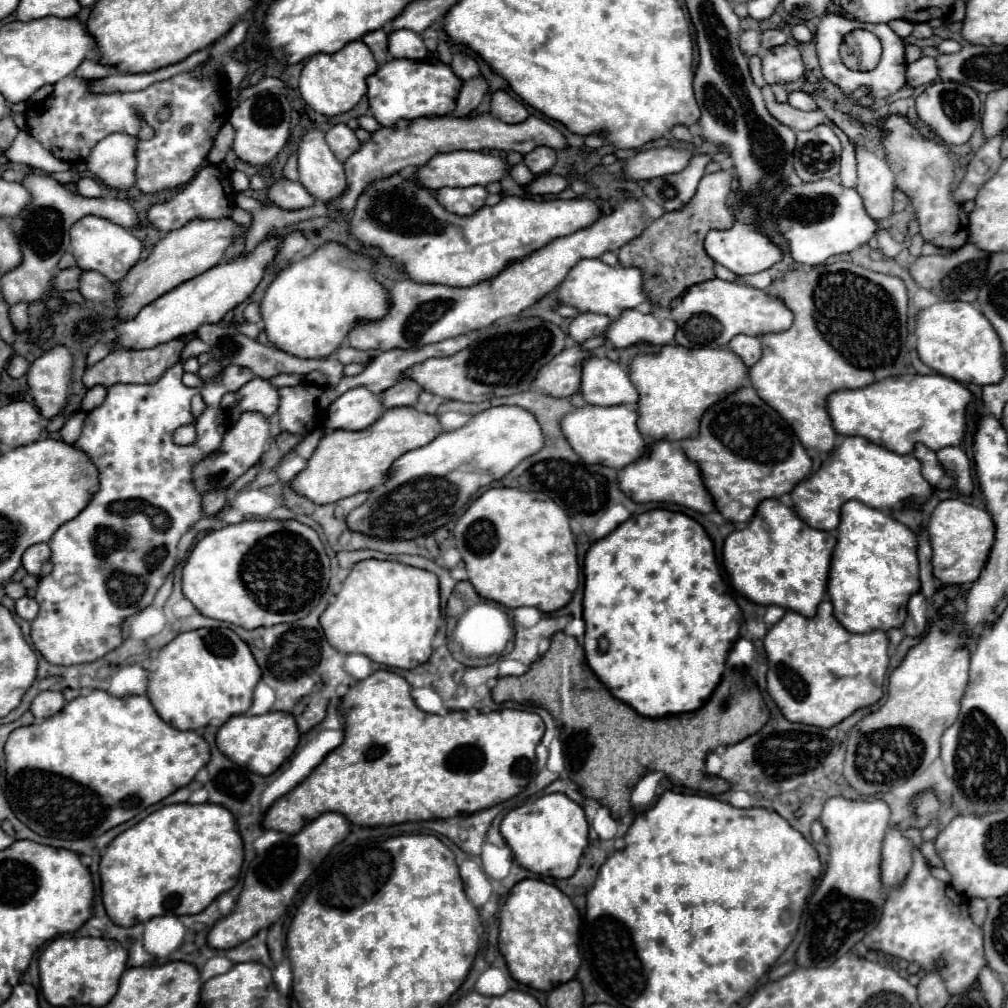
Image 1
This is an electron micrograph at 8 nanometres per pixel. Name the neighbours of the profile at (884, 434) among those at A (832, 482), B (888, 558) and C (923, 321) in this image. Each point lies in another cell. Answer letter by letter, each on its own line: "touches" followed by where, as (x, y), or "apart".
A: touches (876, 443)
B: apart
C: touches (949, 377)

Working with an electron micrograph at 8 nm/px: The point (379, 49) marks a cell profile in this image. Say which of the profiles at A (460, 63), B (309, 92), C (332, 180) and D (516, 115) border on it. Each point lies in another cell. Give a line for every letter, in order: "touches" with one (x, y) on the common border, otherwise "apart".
A: apart
B: touches (370, 51)
C: apart
D: apart

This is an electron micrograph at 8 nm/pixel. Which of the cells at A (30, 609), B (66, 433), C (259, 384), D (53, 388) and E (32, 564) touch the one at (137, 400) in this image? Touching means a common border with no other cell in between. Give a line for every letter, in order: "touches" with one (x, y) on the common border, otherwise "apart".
A: touches (38, 609)
B: touches (81, 428)
C: touches (244, 383)
D: apart
E: touches (49, 550)

